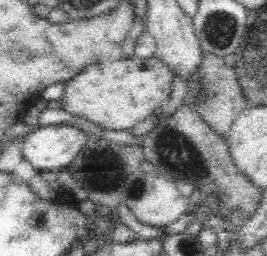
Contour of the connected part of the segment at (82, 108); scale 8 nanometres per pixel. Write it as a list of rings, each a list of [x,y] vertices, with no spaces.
[[[154,55],[148,58],[123,58],[116,62],[93,64],[81,73],[63,83],[63,94],[59,102],[63,110],[71,116],[81,118],[99,125],[103,130],[127,130],[143,121],[169,99],[173,71]]]

